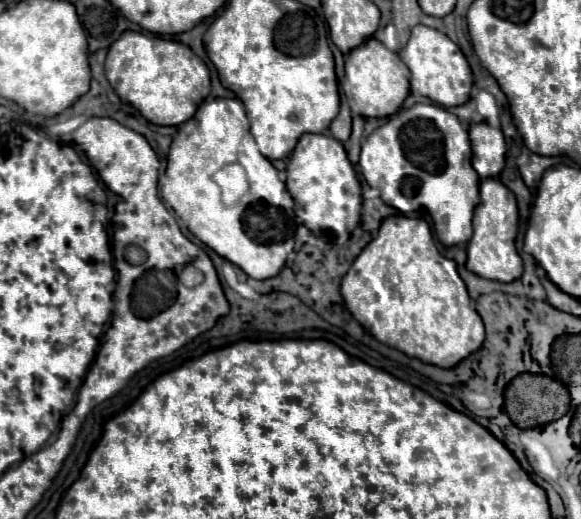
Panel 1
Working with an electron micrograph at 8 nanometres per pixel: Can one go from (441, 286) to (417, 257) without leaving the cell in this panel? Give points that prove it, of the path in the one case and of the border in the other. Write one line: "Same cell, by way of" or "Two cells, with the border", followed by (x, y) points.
Same cell, by way of (428, 280), (419, 261)

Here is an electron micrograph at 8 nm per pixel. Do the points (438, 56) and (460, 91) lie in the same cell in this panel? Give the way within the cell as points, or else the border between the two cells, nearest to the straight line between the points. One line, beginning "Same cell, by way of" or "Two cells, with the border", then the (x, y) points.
Same cell, by way of (454, 80)

